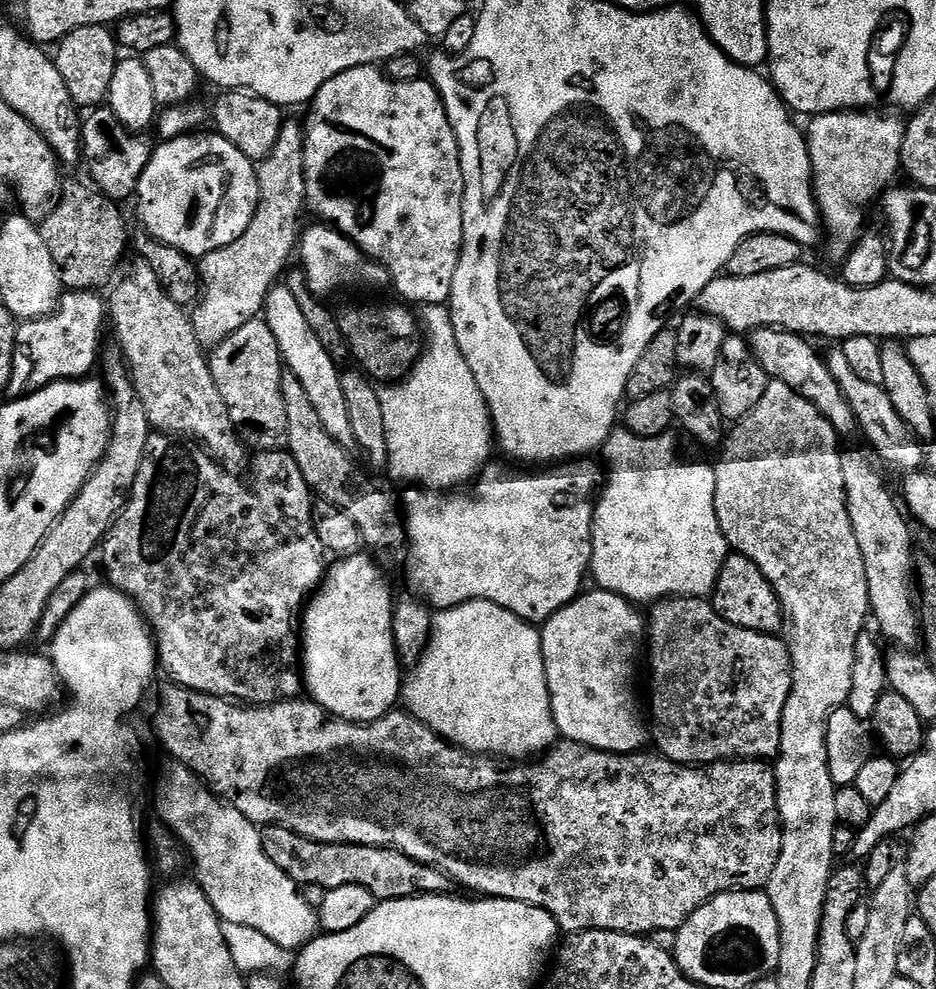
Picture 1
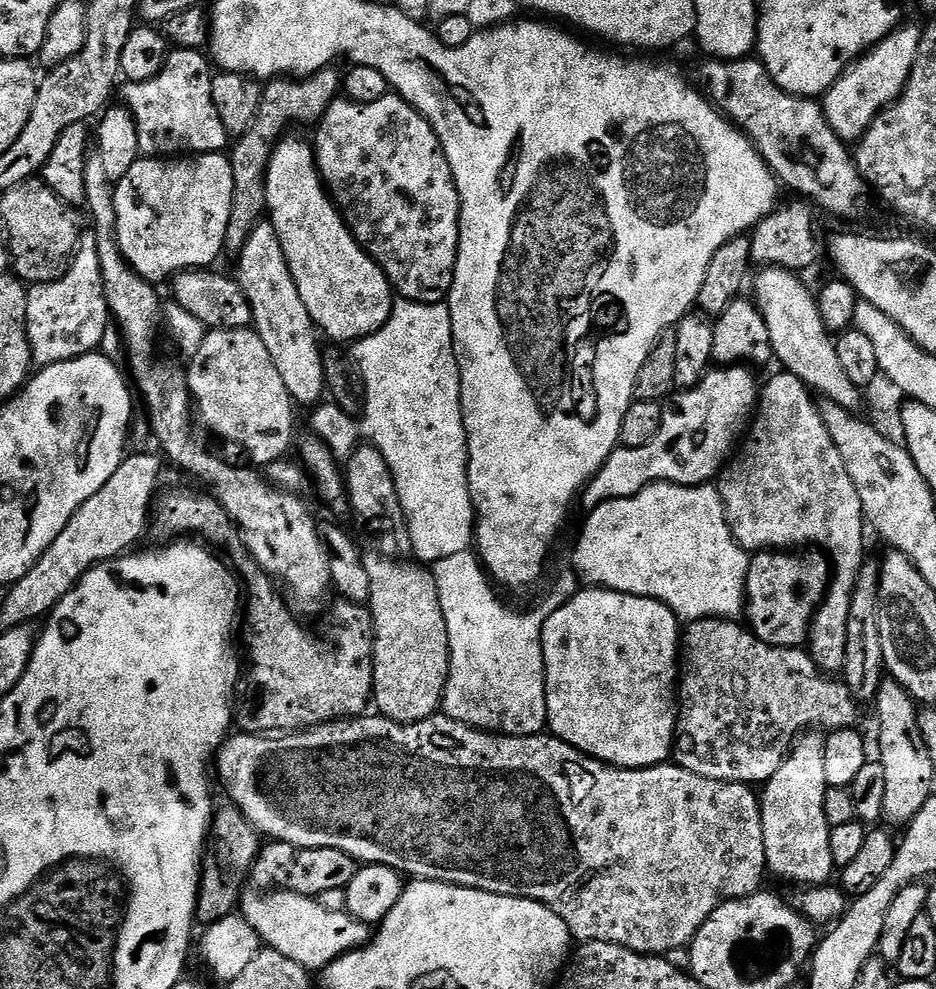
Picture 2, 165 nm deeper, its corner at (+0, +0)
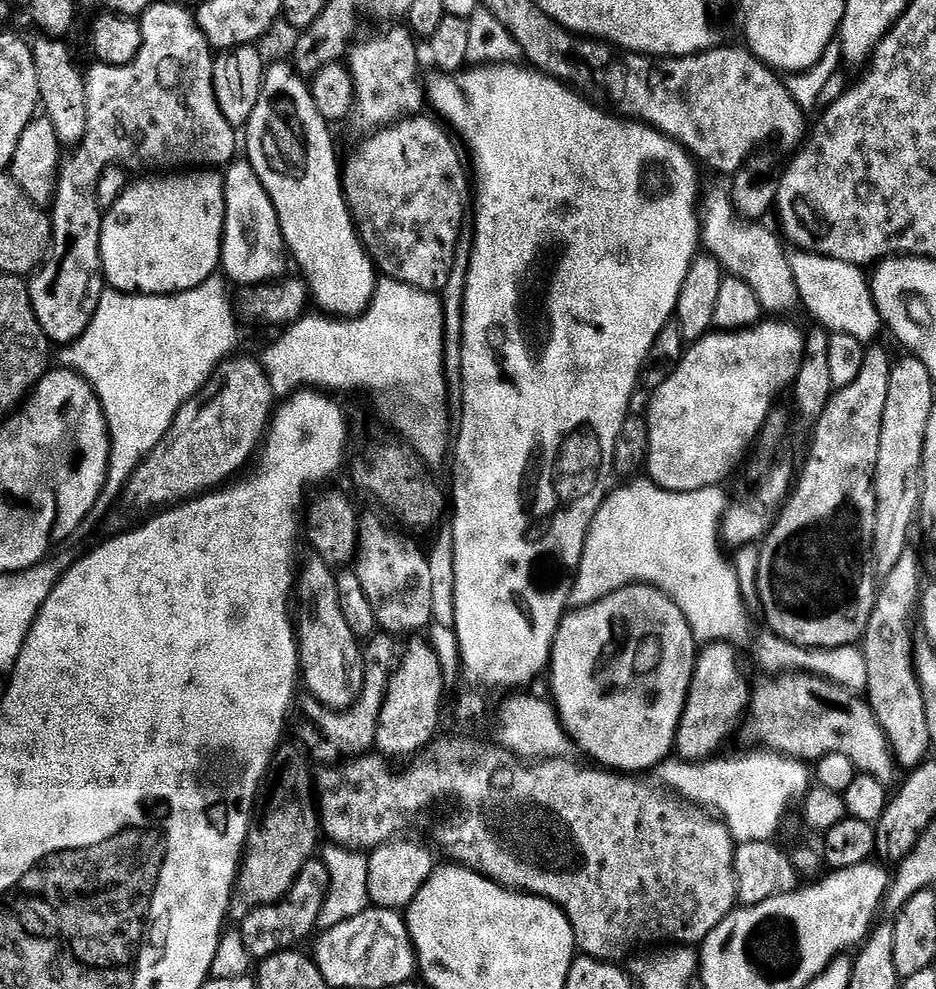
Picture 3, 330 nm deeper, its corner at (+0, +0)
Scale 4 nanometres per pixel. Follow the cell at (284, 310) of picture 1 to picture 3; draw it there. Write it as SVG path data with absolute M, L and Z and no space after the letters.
M240 158L227 165L223 177L226 198L224 245L220 251L223 275L236 286L266 284L283 277L286 249L282 230L274 202L270 202L270 194L266 194L258 174L254 174L247 159Z

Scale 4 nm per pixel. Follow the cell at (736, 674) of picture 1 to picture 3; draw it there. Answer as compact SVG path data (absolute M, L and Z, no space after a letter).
M784 672L781 676L760 679L764 680L758 681L757 684L755 681L750 692L750 715L743 721L738 732L738 736L748 743L745 745L778 752L794 760L805 762L815 762L826 754L846 754L846 758L854 762L857 773L878 778L878 782L886 786L897 783L896 758L892 755L892 747L888 744L882 726L878 726L878 718L874 718L872 707L868 705L867 699L826 678L813 676L810 672Z

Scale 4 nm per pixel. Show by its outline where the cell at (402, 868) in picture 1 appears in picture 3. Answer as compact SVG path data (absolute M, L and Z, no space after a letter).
M314 858L306 862L306 866L302 866L298 878L294 878L294 884L281 900L246 914L246 918L239 921L238 929L251 959L259 962L270 958L270 954L278 954L303 945L300 943L308 935L311 937L317 931L322 914L322 902L326 902L326 894L329 890L330 872L324 865L323 859Z

